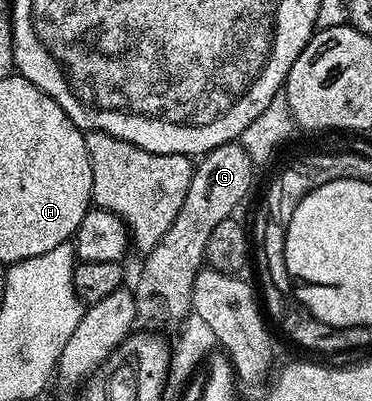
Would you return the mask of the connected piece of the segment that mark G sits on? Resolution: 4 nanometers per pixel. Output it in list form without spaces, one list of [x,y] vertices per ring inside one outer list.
[[[240,143],[215,147],[196,162],[193,178],[187,187],[187,199],[175,215],[175,223],[163,235],[163,239],[148,250],[141,278],[135,284],[137,321],[146,330],[162,331],[168,325],[180,326],[193,307],[193,284],[203,268],[205,247],[212,231],[223,220],[234,216],[233,208],[244,199],[253,185],[253,160]]]

